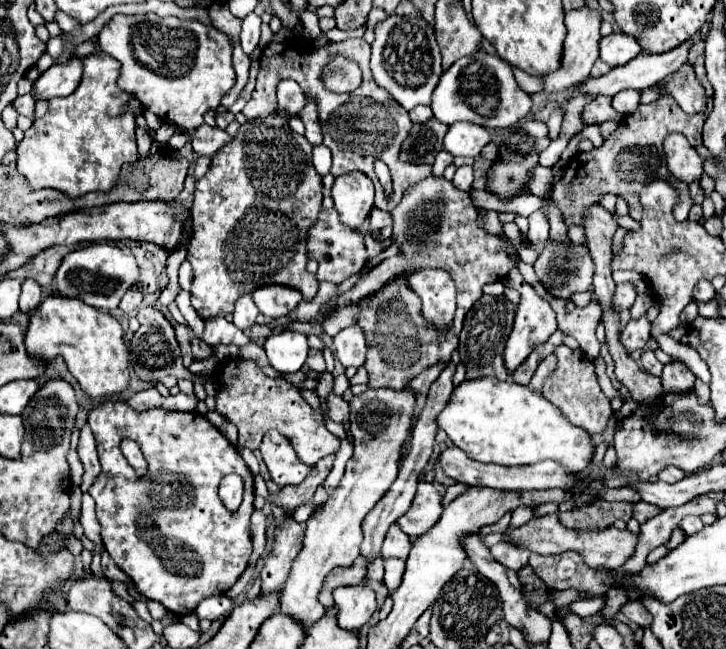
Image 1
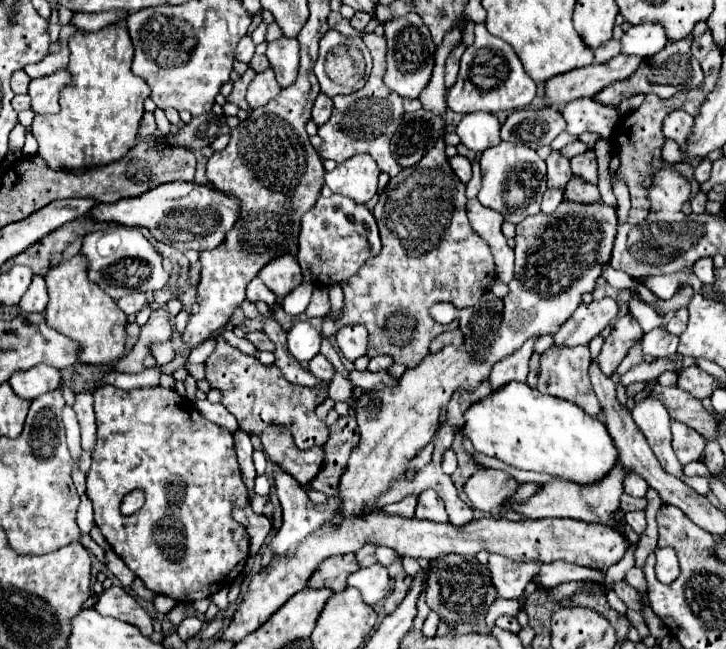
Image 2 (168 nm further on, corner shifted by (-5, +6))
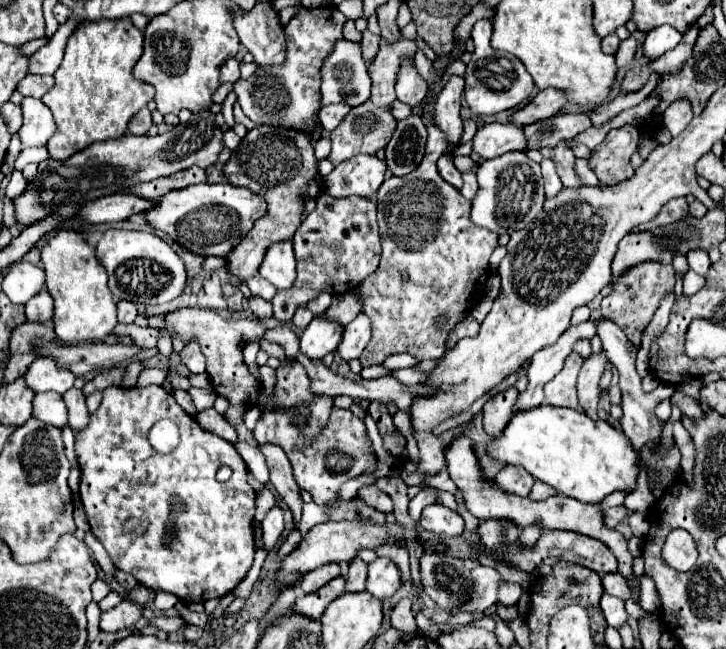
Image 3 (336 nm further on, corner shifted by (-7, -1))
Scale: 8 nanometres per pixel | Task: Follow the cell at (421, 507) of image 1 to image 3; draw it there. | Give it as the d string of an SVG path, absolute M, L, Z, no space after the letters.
M440 503L426 507L422 511L422 517L418 523L426 531L432 531L440 537L458 537L464 533L464 519L456 511L444 507Z

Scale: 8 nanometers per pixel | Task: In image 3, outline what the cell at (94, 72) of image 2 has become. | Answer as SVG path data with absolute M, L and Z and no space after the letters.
M130 17L122 19L100 19L100 21L80 21L68 39L64 59L54 73L54 87L42 97L44 105L52 111L56 121L56 133L48 139L48 153L52 159L68 159L70 155L82 151L94 141L118 139L126 133L128 119L146 107L154 97L154 87L132 77L132 67L142 55L144 33L132 25Z

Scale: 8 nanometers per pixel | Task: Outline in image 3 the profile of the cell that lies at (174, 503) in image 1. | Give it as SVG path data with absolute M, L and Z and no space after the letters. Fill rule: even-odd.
M148 385L148 387L106 387L102 391L102 403L98 407L96 413L90 415L90 423L88 427L74 431L74 439L76 439L76 453L78 453L78 463L80 463L80 499L88 517L88 525L90 531L94 533L94 537L104 545L104 549L108 551L108 555L112 557L114 565L130 575L134 575L138 579L140 585L154 589L154 591L168 591L178 595L182 601L186 603L206 603L208 599L220 599L224 595L228 595L230 591L234 591L234 587L246 577L248 569L252 567L254 561L254 553L256 553L256 545L254 545L254 499L256 499L256 491L248 485L246 477L248 477L248 469L244 459L238 455L238 451L234 449L232 443L228 443L226 439L204 431L194 417L190 417L174 399L172 393L168 393L164 387L160 385ZM160 419L170 419L178 425L180 429L180 445L168 455L158 453L150 443L148 443L148 431L152 429L152 425ZM228 465L234 473L230 477L230 481L220 483L216 481L216 471Z

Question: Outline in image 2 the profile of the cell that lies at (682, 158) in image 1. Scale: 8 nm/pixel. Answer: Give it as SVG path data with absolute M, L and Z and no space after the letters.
M680 110L670 112L670 116L666 116L664 126L662 126L664 136L674 140L680 146L680 150L686 148L688 138L692 136L692 128L694 128L694 118L686 112L680 112Z

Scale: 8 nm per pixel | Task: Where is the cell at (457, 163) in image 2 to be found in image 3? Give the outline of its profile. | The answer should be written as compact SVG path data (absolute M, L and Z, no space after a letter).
M442 155L442 157L438 159L436 167L438 167L438 173L440 173L440 177L442 177L444 181L448 181L448 183L450 183L452 187L456 187L456 189L462 187L462 175L460 175L460 171L454 167L454 163L452 163L450 157Z

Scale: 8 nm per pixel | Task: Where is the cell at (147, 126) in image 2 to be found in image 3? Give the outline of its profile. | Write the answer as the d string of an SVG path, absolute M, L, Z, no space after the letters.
M144 107L142 111L138 111L138 113L130 119L130 123L128 123L128 133L132 133L132 135L146 135L150 127L152 127L152 117L150 117L148 107Z

